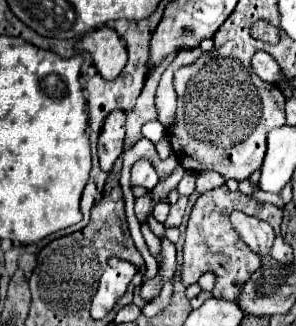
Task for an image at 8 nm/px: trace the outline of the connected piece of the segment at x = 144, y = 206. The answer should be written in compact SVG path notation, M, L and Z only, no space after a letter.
M144 194L140 198L136 198L136 218L140 218L140 224L144 224L148 220L148 214L150 210L154 208L154 200L152 200L152 194Z

